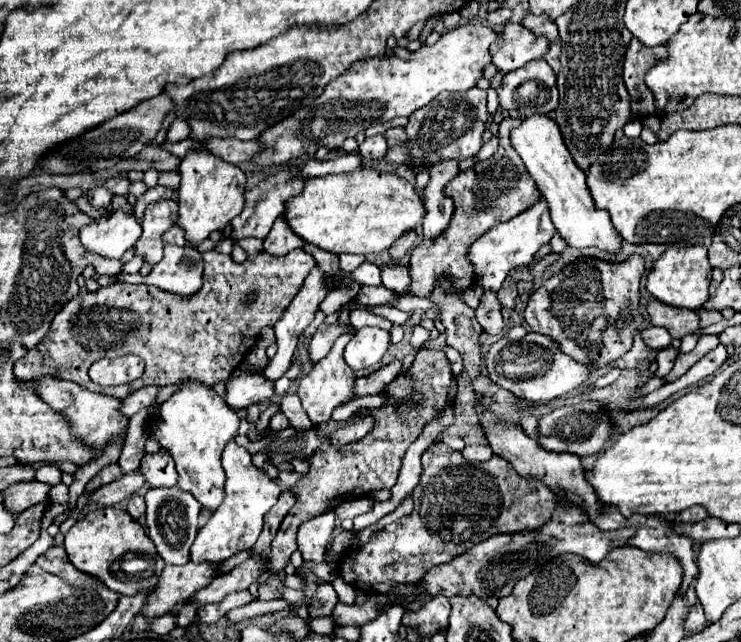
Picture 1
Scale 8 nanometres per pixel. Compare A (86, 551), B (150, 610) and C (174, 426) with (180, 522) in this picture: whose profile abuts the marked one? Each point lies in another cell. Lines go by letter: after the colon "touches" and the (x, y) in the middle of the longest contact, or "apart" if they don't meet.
A: touches (152, 543)
B: touches (177, 565)
C: touches (191, 494)

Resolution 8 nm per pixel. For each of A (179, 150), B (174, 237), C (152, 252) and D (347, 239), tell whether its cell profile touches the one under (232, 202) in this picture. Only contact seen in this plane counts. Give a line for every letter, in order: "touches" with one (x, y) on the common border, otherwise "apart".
A: touches (189, 149)
B: touches (183, 230)
C: touches (177, 211)
D: apart

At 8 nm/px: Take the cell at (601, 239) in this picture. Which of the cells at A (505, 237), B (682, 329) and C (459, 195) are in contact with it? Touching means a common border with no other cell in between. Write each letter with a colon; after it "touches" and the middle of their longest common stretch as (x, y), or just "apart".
A: touches (549, 214)
B: apart
C: touches (522, 160)

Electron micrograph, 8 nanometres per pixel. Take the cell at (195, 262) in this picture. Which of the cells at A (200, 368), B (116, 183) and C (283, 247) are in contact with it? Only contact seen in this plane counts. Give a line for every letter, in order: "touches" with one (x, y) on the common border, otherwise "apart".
A: touches (166, 290)
B: apart
C: apart

